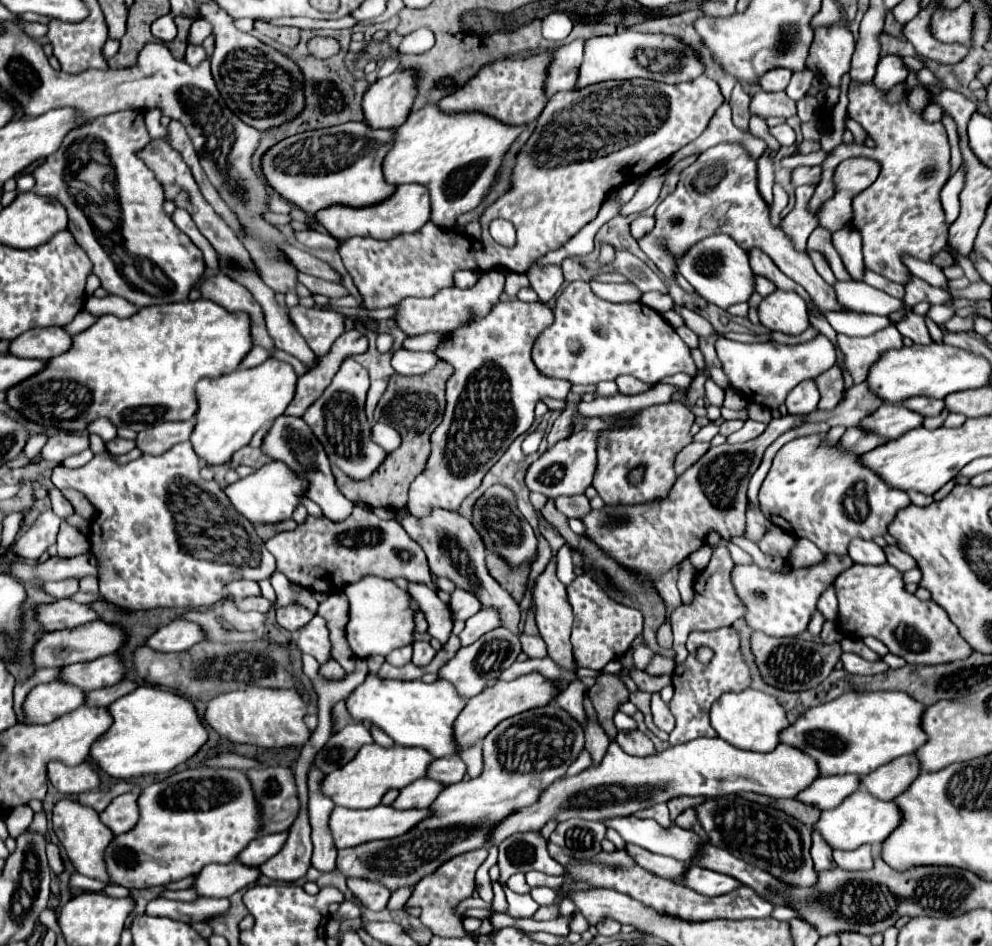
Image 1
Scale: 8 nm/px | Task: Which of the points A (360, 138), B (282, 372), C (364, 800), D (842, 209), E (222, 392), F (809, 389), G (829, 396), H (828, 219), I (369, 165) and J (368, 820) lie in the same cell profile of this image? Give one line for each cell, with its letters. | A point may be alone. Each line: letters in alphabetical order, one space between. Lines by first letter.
A I
B E
C
D H
F
G
J

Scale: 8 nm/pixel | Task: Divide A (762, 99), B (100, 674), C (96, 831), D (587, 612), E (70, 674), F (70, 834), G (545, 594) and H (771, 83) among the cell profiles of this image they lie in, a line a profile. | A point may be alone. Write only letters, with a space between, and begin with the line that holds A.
A
B E
C F
D
G
H

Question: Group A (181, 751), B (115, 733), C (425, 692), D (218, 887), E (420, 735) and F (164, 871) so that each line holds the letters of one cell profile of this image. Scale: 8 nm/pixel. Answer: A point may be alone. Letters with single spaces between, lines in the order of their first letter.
A B
C E
D
F

